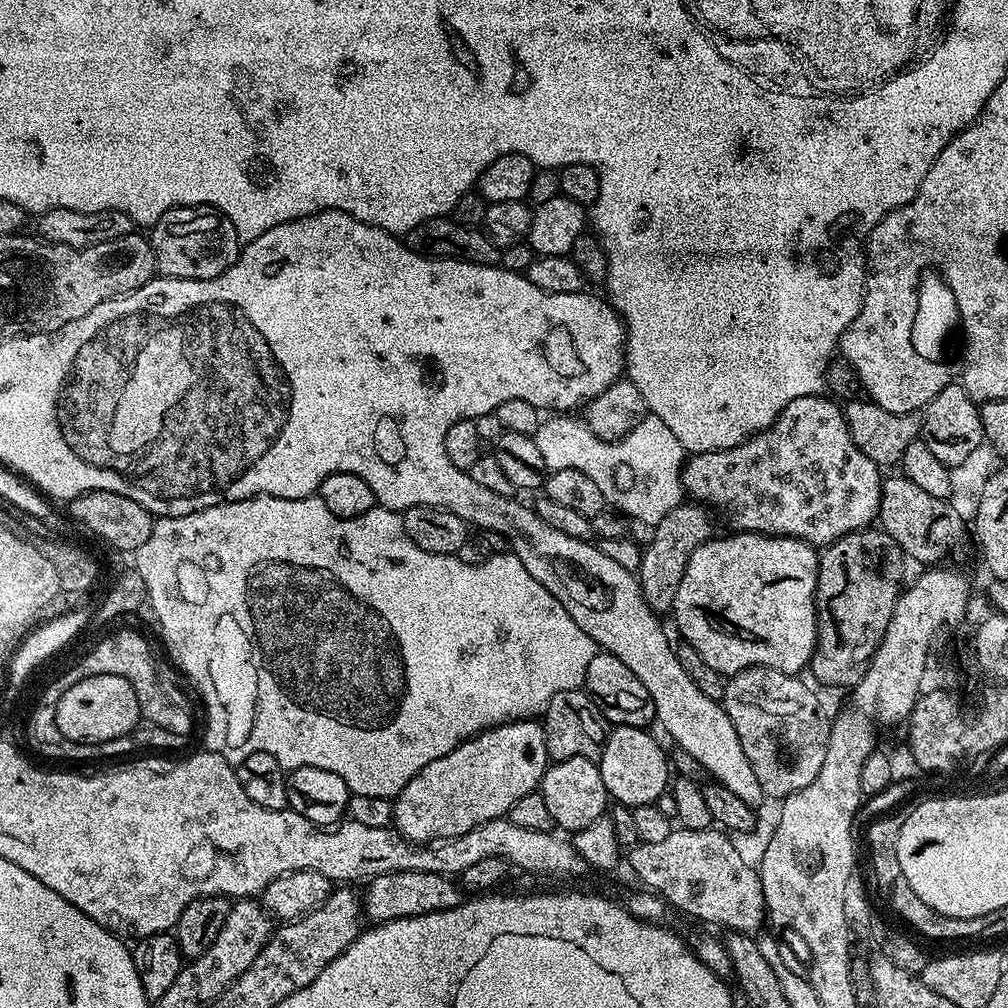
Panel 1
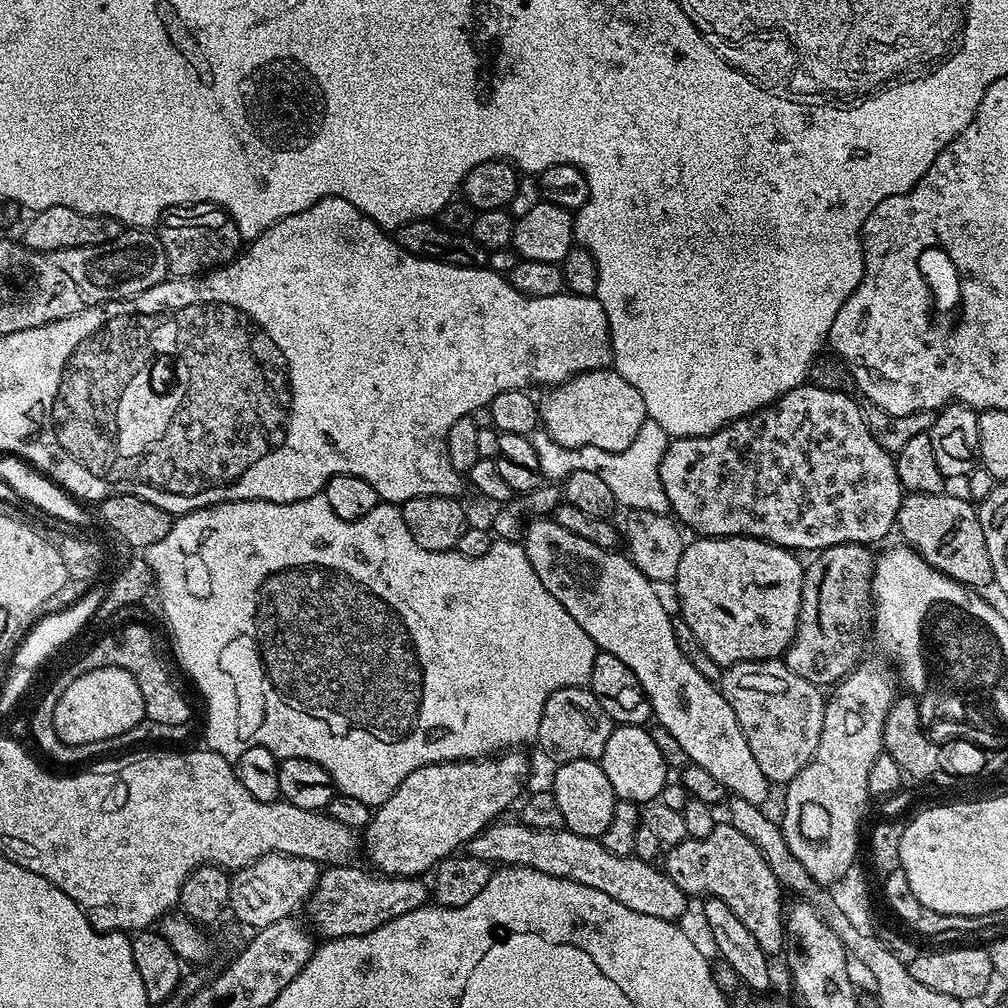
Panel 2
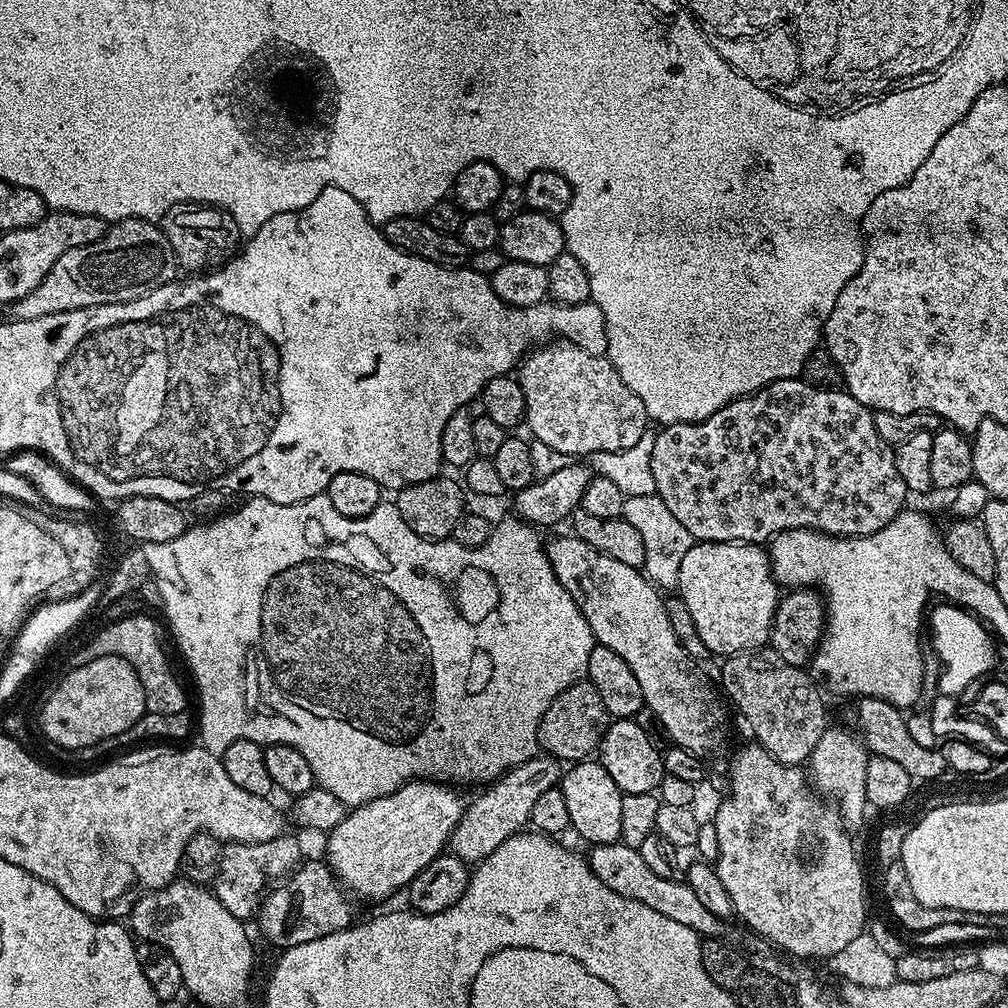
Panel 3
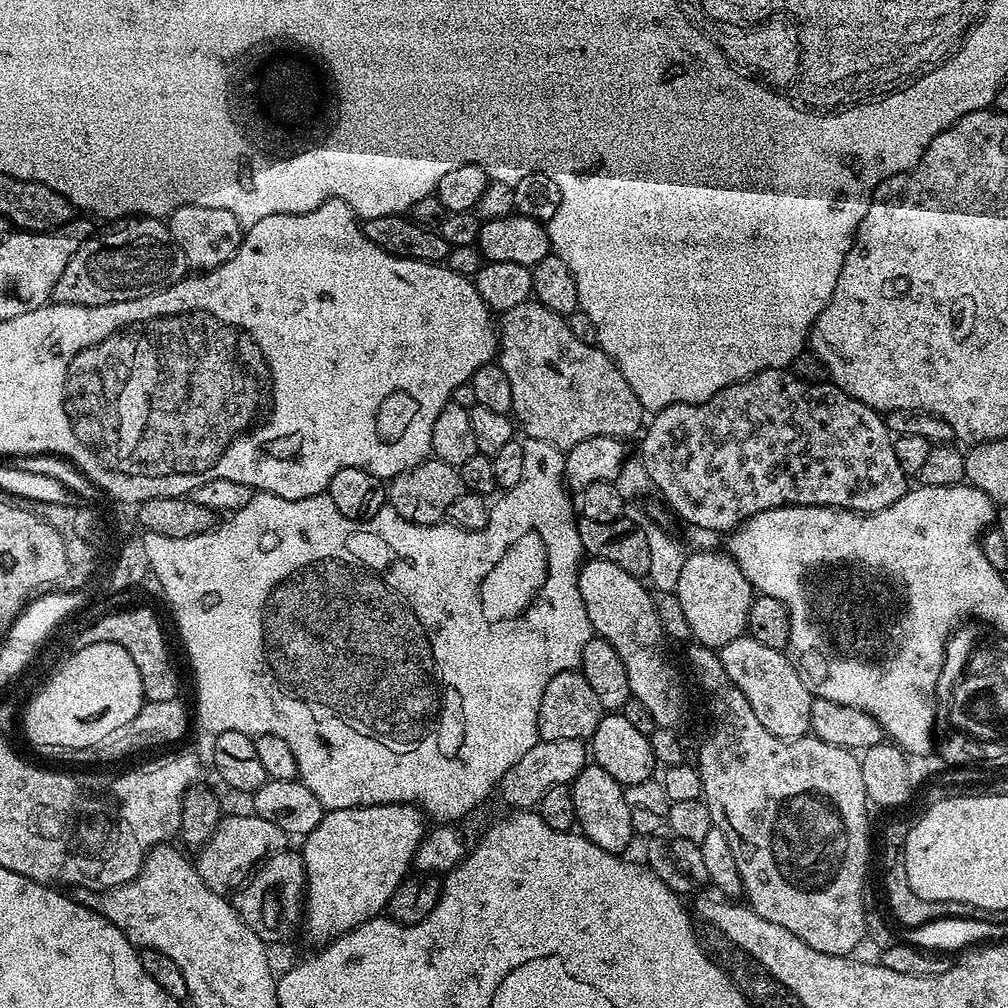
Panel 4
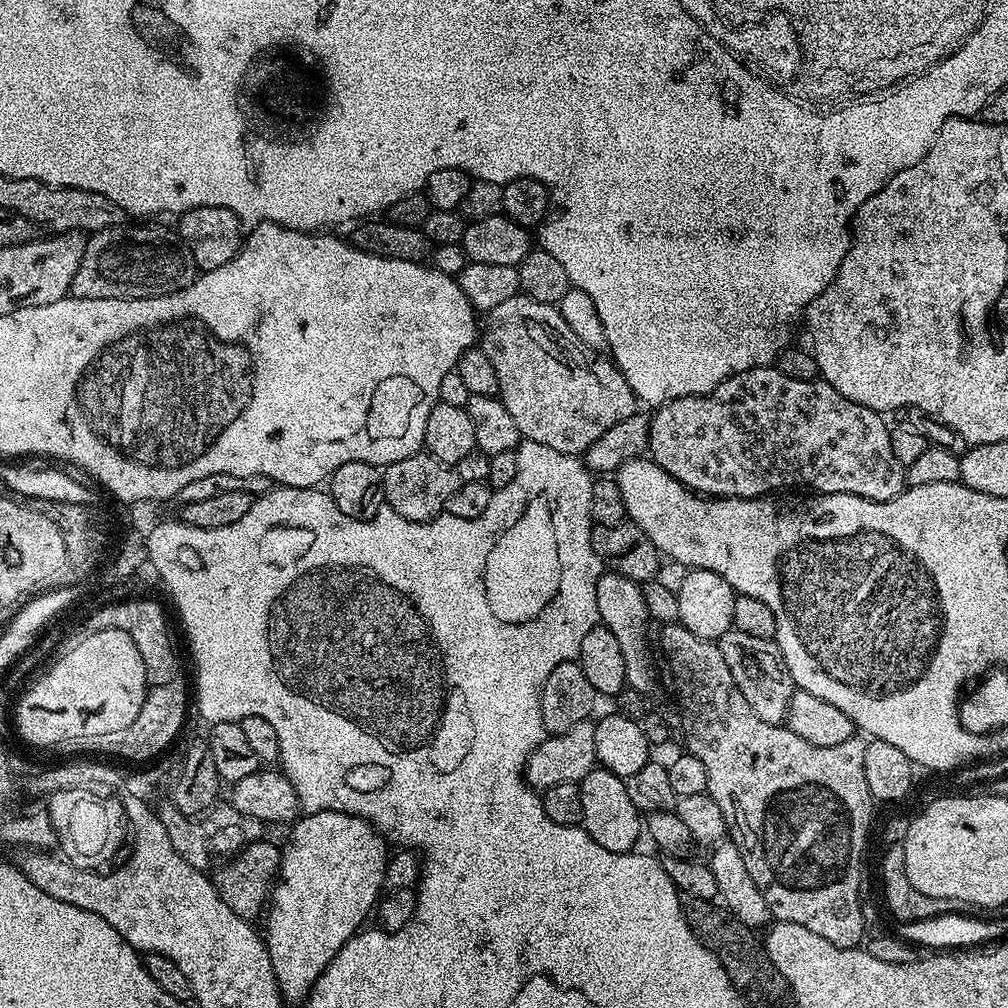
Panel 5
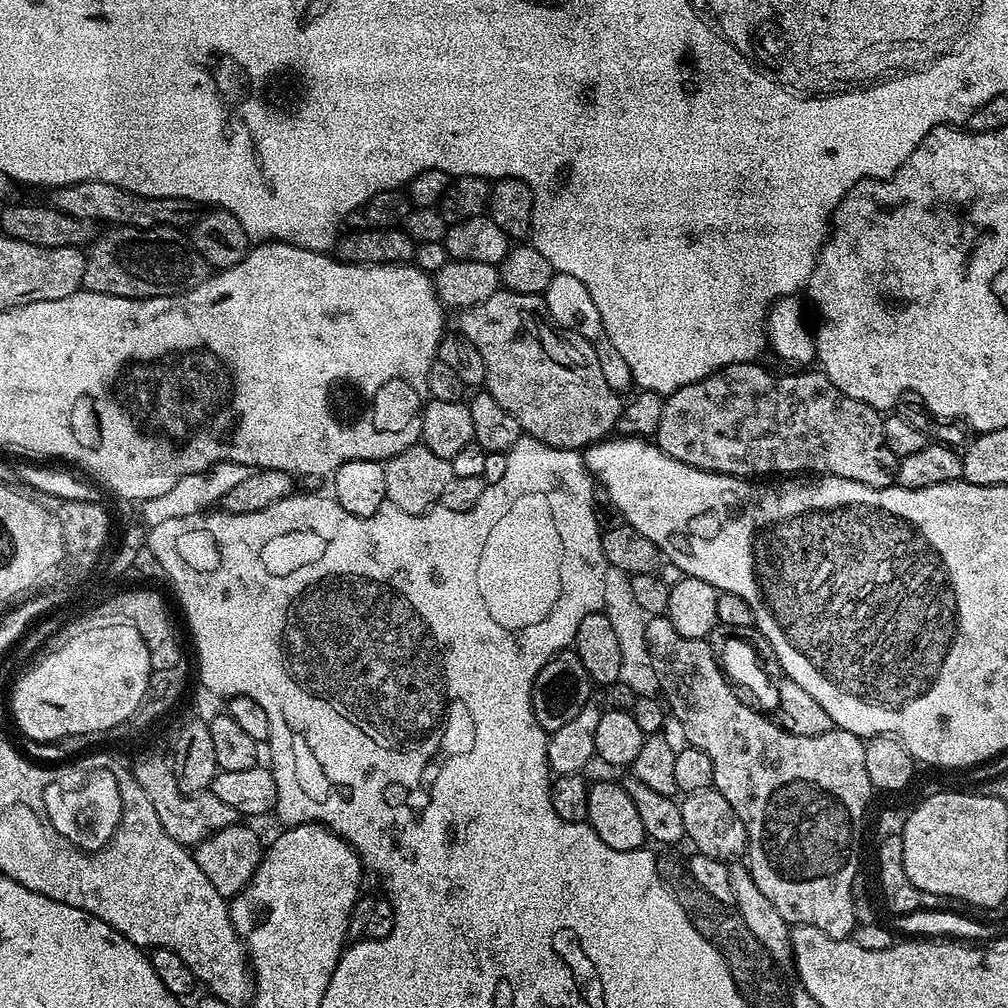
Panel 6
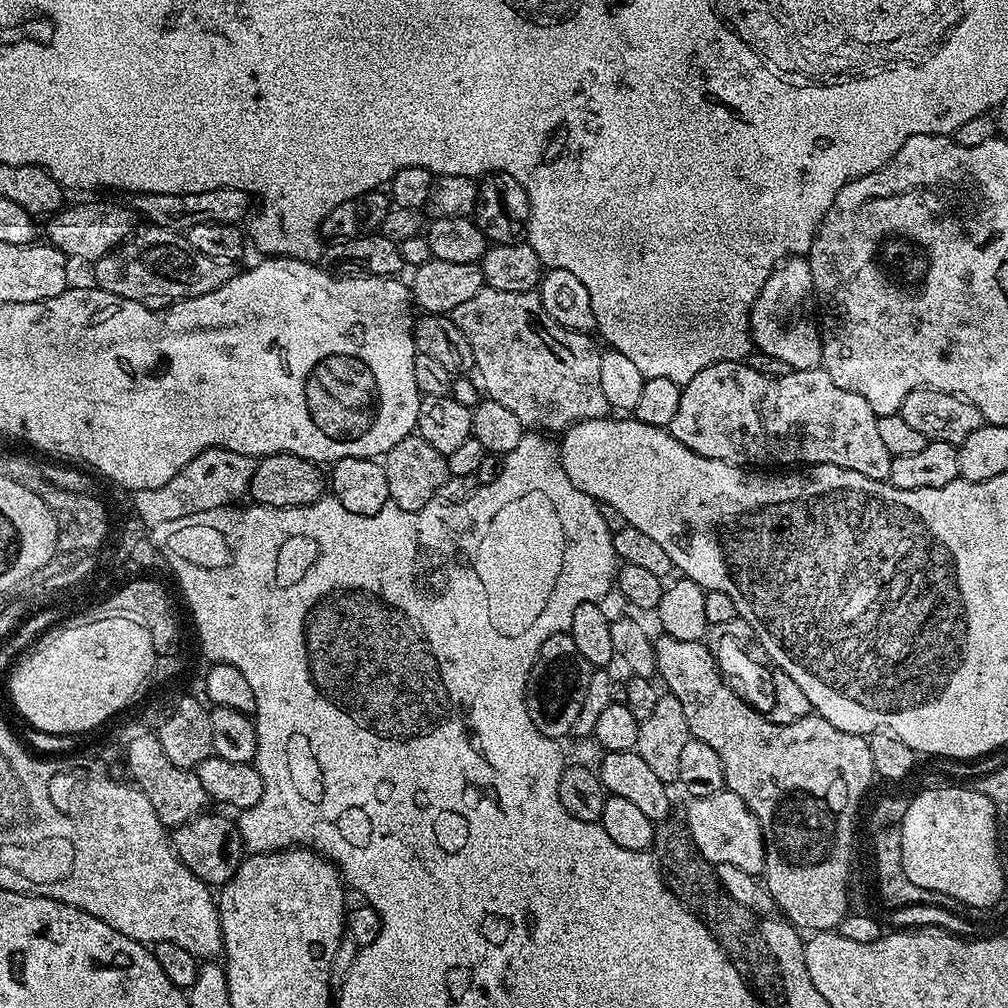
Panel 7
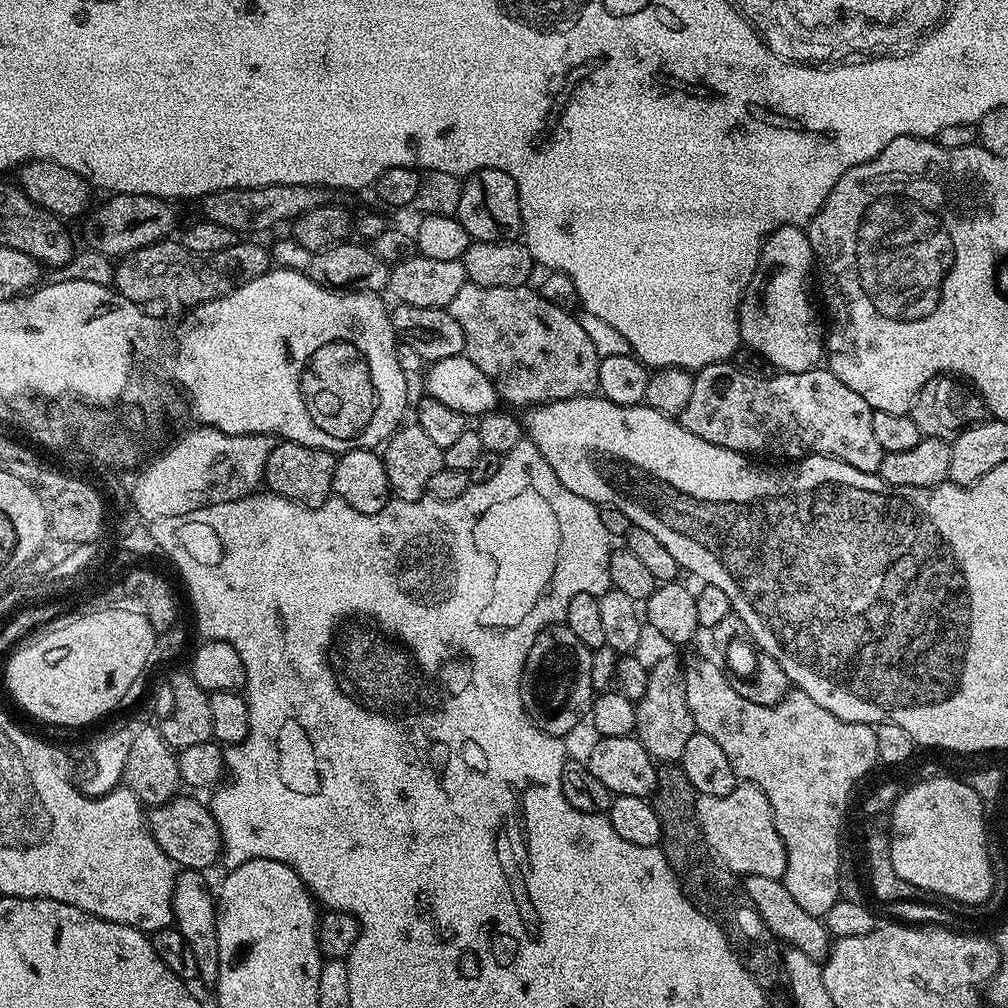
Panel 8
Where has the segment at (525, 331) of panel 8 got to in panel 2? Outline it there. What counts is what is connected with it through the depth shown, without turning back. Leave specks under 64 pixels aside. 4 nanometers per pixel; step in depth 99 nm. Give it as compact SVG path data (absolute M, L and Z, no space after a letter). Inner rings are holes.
M611 367L580 372L555 385L539 405L543 431L567 448L598 447L601 450L626 450L648 419L642 394Z

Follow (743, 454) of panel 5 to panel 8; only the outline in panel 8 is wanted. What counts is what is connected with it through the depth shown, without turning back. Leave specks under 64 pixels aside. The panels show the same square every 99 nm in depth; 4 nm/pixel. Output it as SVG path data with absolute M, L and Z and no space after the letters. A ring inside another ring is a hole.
M725 362L723 364L708 364L706 367L699 369L693 375L692 381L694 382L694 391L690 394L690 403L686 406L686 410L682 410L682 414L678 418L680 424L686 426L694 434L698 434L698 438L706 438L706 442L714 442L714 446L726 446L726 450L751 454L756 458L789 456L789 461L795 462L806 456L820 456L820 450L828 448L828 432L832 428L832 422L864 422L864 424L868 424L873 413L872 407L866 402L866 398L854 394L854 390L850 390L850 386L846 386L846 382L842 382L824 366L817 366L805 372L777 371L772 377L760 377L743 373L742 370L736 369L733 363Z

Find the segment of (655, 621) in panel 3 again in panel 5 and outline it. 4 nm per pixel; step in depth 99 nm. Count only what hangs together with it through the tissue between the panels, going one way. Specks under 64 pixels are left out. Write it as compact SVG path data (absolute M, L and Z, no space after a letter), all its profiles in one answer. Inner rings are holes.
M605 571L596 584L598 594L598 614L600 624L618 638L618 646L622 646L622 658L628 675L627 687L650 693L656 684L656 668L652 665L652 652L648 649L648 627L650 621L646 602L642 598L642 587L637 581L618 575L617 572Z

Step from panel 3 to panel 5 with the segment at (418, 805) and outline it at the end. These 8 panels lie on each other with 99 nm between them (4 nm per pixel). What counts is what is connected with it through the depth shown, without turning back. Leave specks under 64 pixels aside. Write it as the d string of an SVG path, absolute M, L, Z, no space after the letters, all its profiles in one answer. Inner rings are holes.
M310 812L301 815L291 825L290 831L292 837L288 845L283 845L280 854L280 871L270 893L270 903L266 908L268 921L262 927L262 935L281 996L289 1005L299 1005L307 1000L314 982L318 982L338 950L342 950L350 937L365 927L364 919L373 915L385 891L383 876L386 874L390 848L371 824L345 812Z

